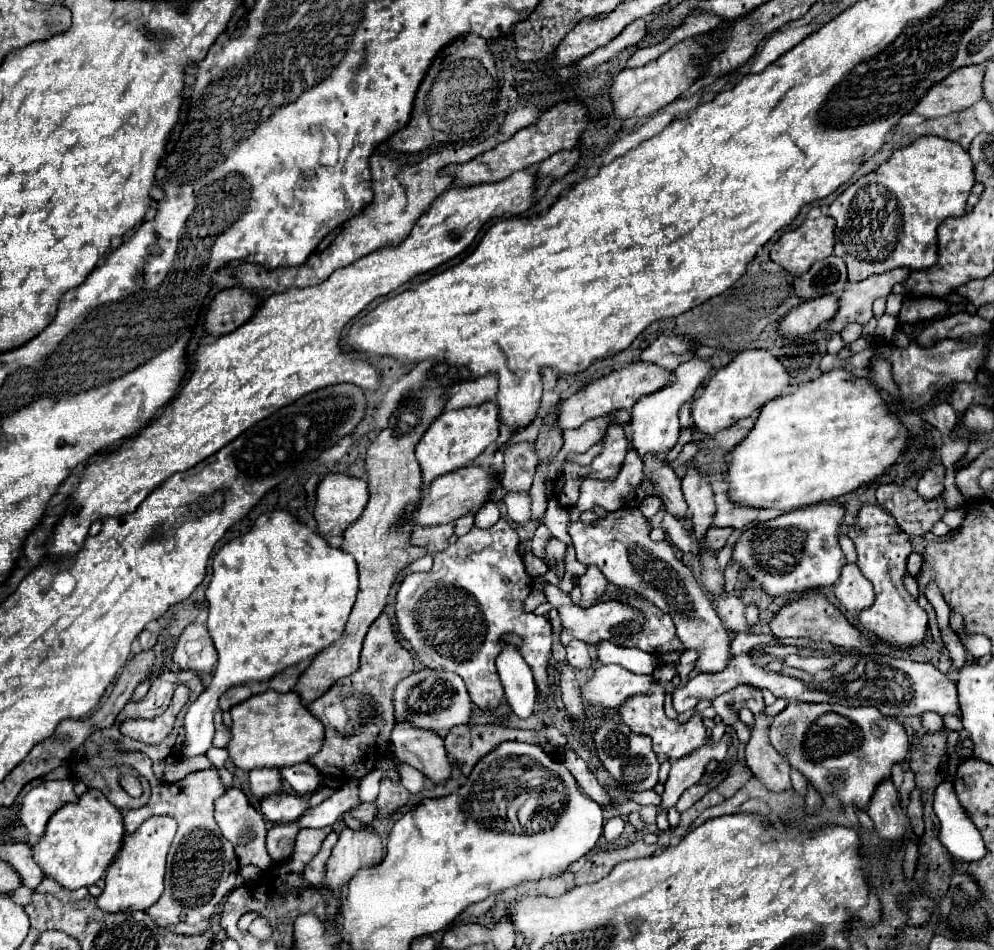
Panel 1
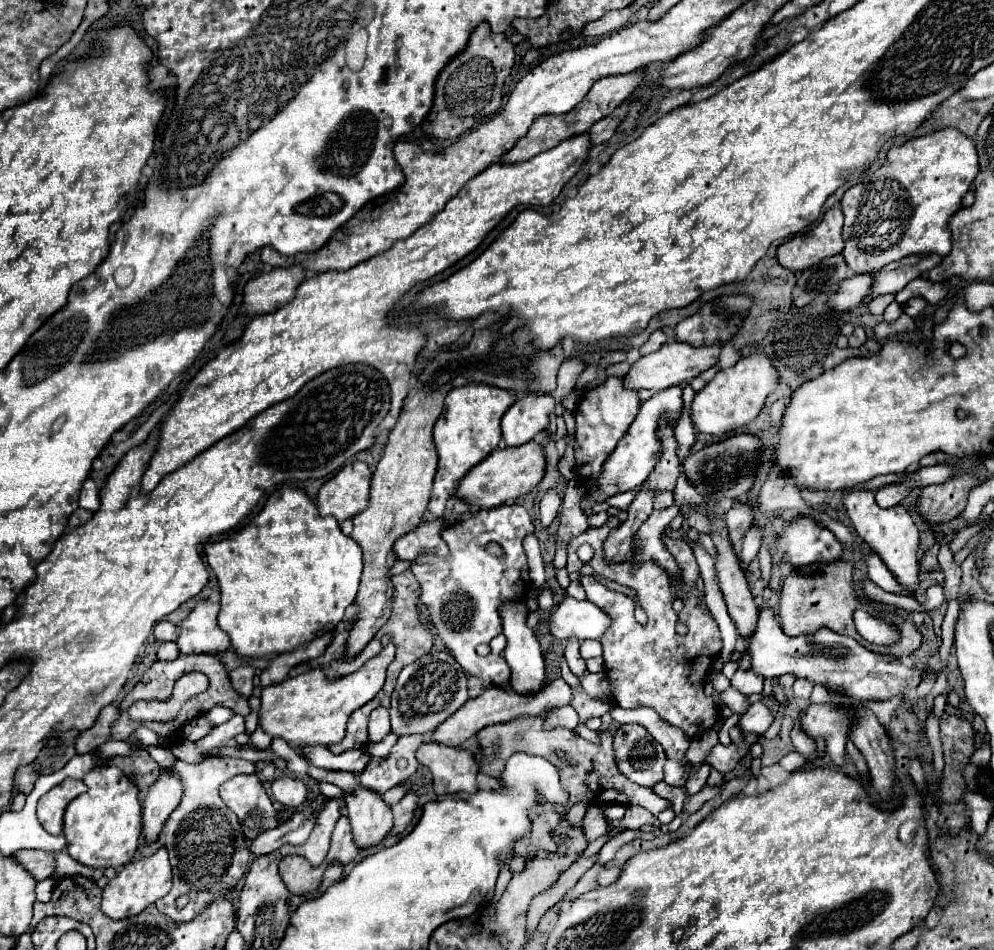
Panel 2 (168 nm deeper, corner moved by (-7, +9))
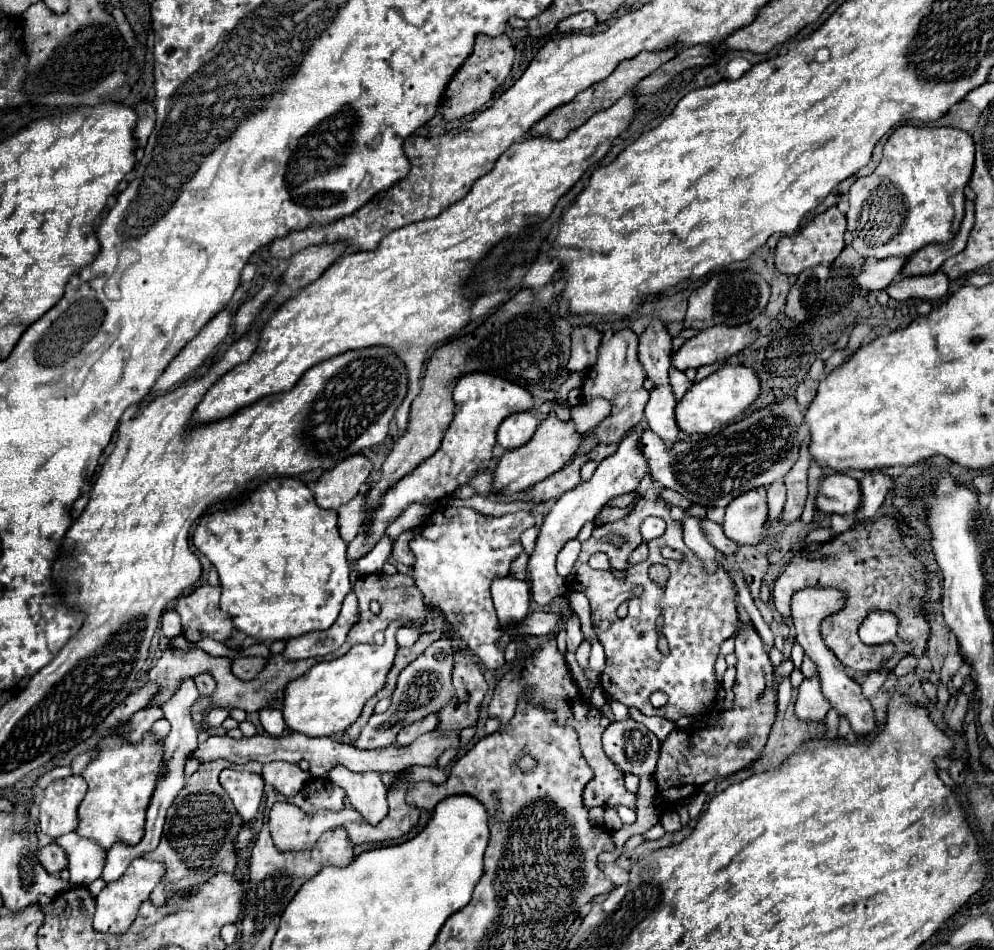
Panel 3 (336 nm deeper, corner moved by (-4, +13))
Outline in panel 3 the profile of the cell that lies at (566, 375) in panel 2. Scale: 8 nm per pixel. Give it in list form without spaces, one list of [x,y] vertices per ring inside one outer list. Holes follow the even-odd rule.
[[[576,327],[572,331],[572,355],[568,361],[570,371],[586,371],[596,363],[602,333],[592,327]]]

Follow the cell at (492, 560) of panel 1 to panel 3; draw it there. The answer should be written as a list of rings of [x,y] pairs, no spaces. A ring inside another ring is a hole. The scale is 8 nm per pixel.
[[[442,505],[414,531],[410,541],[410,549],[416,555],[416,585],[424,595],[424,603],[444,611],[456,635],[488,669],[504,665],[504,653],[496,645],[502,629],[490,597],[490,583],[510,573],[512,561],[522,551],[520,533],[528,527],[534,527],[530,511],[484,517],[468,507]],[[456,613],[462,613],[464,619],[458,621]]]

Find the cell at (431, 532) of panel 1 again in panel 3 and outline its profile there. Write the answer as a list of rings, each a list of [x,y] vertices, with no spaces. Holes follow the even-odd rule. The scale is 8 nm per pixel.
[[[404,531],[396,541],[394,541],[394,549],[392,549],[392,557],[398,563],[404,563],[407,566],[413,566],[415,558],[410,549],[408,549],[408,541],[412,539],[412,531]]]

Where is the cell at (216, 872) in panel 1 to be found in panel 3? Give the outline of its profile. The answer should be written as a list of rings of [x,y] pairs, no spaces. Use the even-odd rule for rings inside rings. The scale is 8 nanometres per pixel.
[[[218,759],[218,761],[202,763],[198,767],[198,771],[186,781],[180,795],[176,797],[176,801],[168,809],[160,845],[152,853],[144,855],[146,859],[160,861],[166,867],[166,875],[162,879],[164,883],[156,885],[152,895],[150,895],[154,905],[164,905],[166,899],[172,893],[188,891],[196,883],[206,881],[208,877],[212,877],[216,871],[234,873],[234,867],[236,867],[234,839],[236,839],[236,835],[242,827],[242,819],[240,819],[234,803],[230,801],[228,793],[218,783],[220,771],[228,769],[228,767],[261,774],[263,764],[250,761],[246,765],[234,765],[234,763],[228,763],[226,759]]]

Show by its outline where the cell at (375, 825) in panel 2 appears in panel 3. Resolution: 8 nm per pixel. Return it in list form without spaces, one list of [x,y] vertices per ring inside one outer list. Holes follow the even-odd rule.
[[[336,765],[328,779],[346,791],[350,805],[360,811],[370,825],[378,825],[386,817],[388,789],[384,787],[380,773],[352,773],[346,767]]]

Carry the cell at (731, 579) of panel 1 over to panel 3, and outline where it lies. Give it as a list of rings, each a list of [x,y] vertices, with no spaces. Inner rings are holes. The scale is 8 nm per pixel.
[[[776,481],[768,487],[768,507],[770,507],[770,519],[778,519],[786,503],[786,485],[784,481]]]

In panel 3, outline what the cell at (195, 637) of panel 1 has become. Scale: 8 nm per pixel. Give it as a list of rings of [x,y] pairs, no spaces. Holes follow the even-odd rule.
[[[200,585],[190,595],[178,599],[176,611],[182,617],[182,629],[188,641],[196,643],[204,637],[226,641],[232,635],[234,623],[230,615],[220,609],[218,599],[218,585]]]

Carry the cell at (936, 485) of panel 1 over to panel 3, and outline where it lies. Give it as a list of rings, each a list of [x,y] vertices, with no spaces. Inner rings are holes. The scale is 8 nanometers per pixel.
[[[866,471],[860,479],[860,491],[864,495],[864,503],[860,503],[860,515],[856,515],[858,521],[872,519],[878,511],[878,507],[884,503],[884,495],[892,487],[892,479],[880,471]]]

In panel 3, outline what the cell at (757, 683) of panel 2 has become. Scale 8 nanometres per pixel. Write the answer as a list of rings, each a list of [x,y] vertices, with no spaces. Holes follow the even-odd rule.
[[[742,623],[736,637],[736,685],[734,685],[734,705],[728,711],[720,713],[720,721],[714,727],[700,727],[700,729],[674,729],[660,747],[660,759],[656,767],[654,781],[658,785],[658,807],[668,809],[678,803],[684,803],[688,797],[692,797],[694,791],[698,791],[708,781],[718,781],[722,777],[728,777],[732,773],[738,773],[742,769],[752,767],[766,745],[766,739],[770,735],[770,729],[776,721],[776,691],[772,687],[772,675],[774,667],[770,663],[768,653],[764,651],[764,643],[754,631],[750,623]]]

